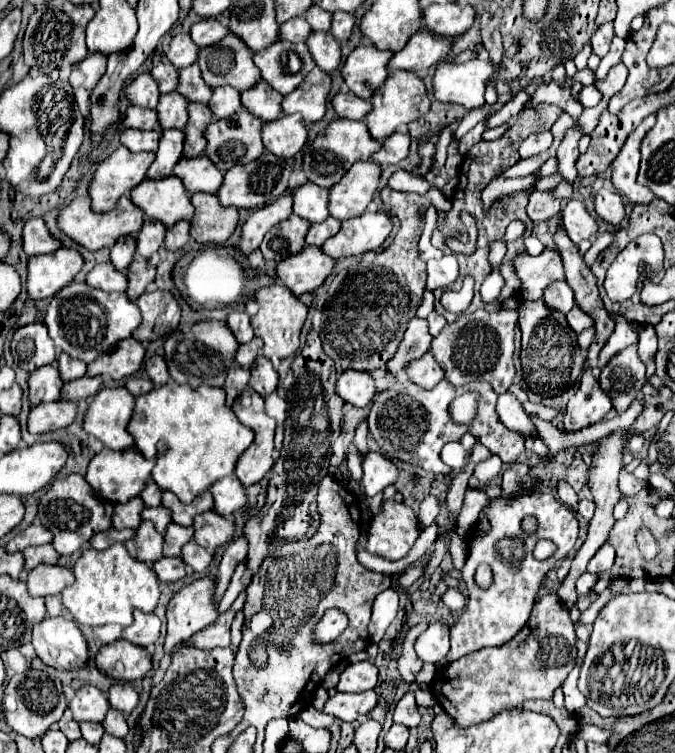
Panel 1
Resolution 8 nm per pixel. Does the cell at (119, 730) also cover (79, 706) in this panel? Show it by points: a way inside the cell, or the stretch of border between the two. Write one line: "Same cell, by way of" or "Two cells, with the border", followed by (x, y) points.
Two cells, with the border (102, 723), (103, 720), (107, 717), (107, 712), (110, 710), (110, 707)

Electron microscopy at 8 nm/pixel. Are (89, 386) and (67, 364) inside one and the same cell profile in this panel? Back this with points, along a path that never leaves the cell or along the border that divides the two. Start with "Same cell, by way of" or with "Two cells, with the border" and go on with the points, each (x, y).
Two cells, with the border (64, 383), (75, 381), (76, 379), (83, 378), (83, 376), (86, 375)

